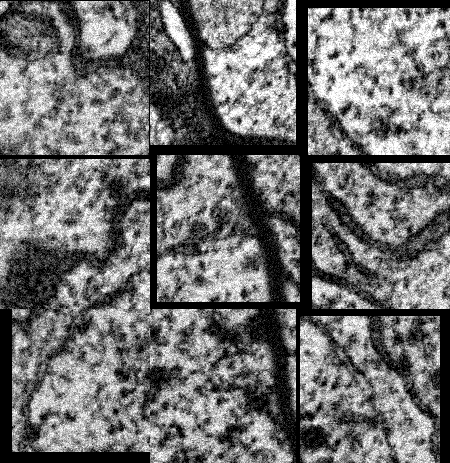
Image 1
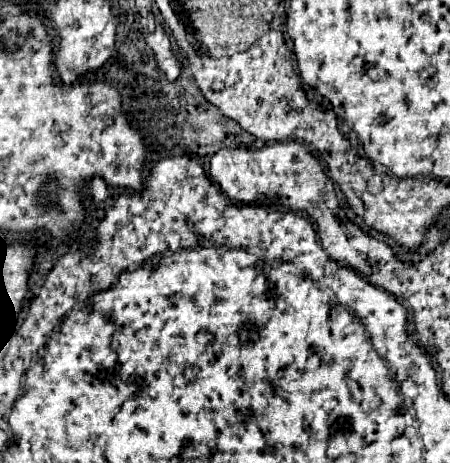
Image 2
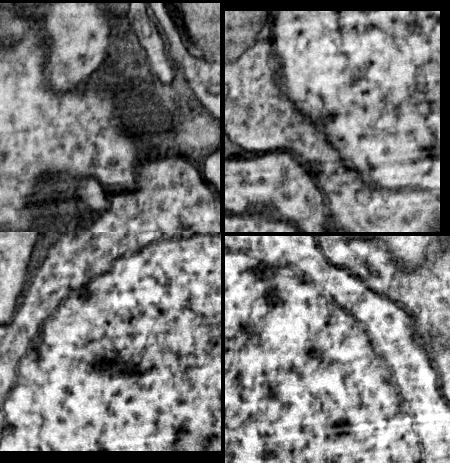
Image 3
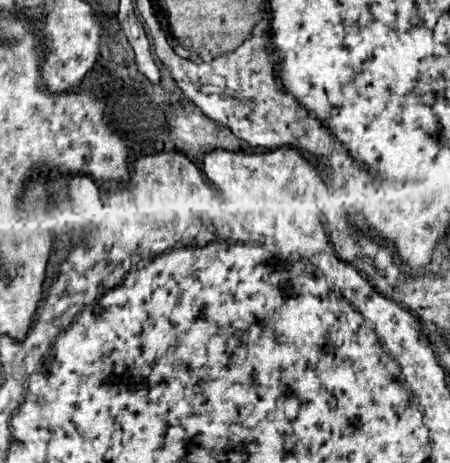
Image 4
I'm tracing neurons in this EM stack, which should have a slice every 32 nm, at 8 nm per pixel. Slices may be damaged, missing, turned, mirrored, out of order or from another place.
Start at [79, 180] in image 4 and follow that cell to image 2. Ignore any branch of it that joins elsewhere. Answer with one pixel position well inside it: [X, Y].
[98, 190]

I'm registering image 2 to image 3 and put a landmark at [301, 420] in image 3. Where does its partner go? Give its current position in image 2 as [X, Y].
[302, 416]

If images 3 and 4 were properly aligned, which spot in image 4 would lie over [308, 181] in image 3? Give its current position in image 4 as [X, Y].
[316, 177]

